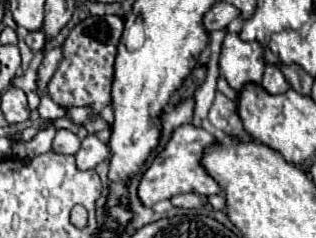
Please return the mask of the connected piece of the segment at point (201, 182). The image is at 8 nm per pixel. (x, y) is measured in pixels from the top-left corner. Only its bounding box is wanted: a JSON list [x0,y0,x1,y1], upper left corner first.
[138,123,222,207]

